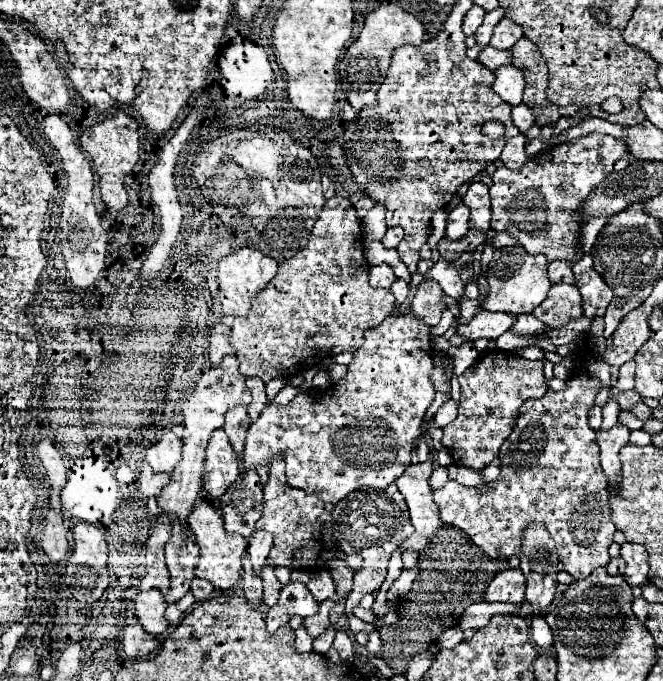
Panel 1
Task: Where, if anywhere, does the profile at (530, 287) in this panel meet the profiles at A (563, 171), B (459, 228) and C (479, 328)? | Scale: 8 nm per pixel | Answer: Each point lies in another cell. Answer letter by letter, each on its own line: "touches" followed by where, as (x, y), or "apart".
A: touches (533, 254)
B: apart
C: touches (489, 311)

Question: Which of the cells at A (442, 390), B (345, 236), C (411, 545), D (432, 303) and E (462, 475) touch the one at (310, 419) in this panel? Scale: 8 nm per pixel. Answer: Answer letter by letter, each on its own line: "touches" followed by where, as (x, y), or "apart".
A: touches (433, 386)
B: touches (372, 327)
C: touches (403, 472)
D: touches (419, 318)
E: apart

